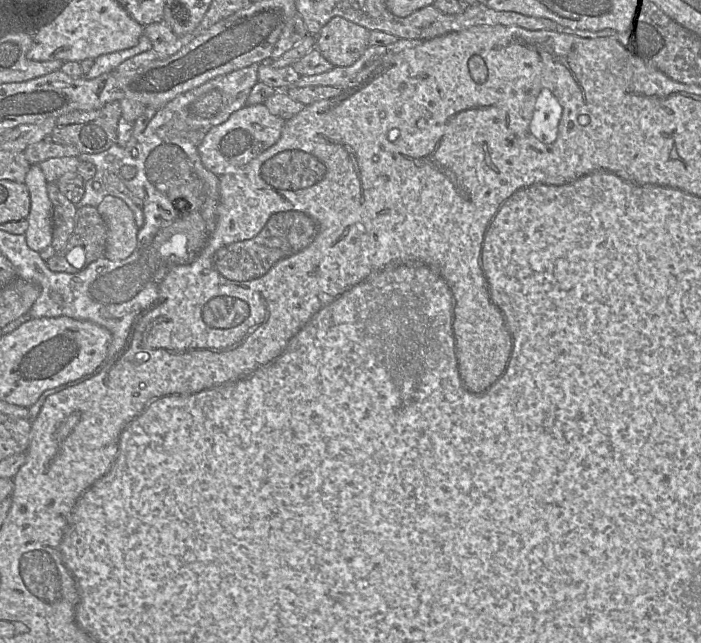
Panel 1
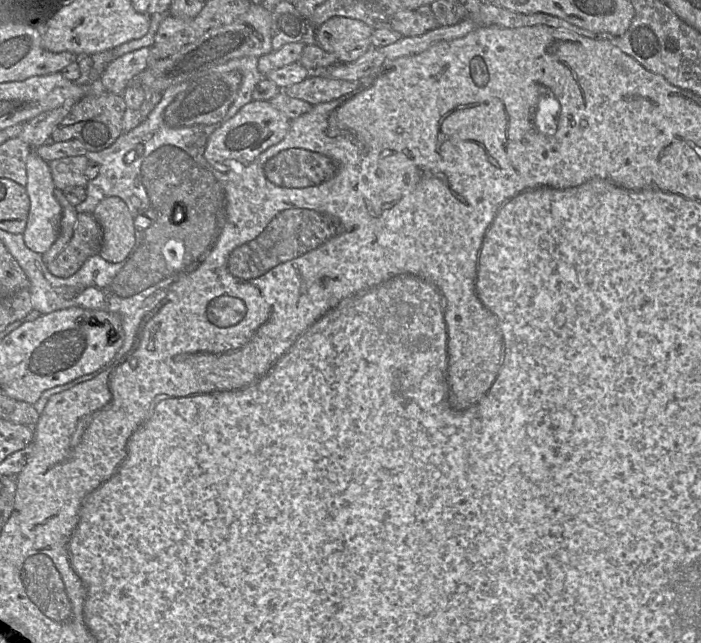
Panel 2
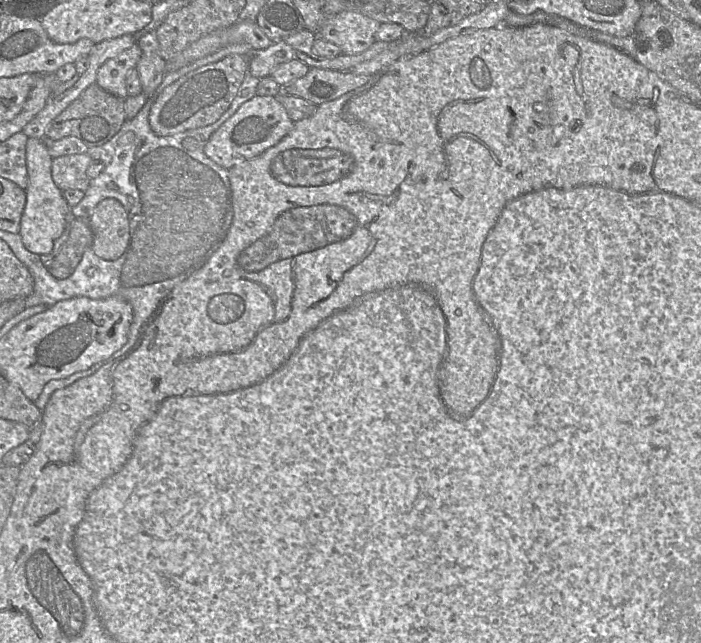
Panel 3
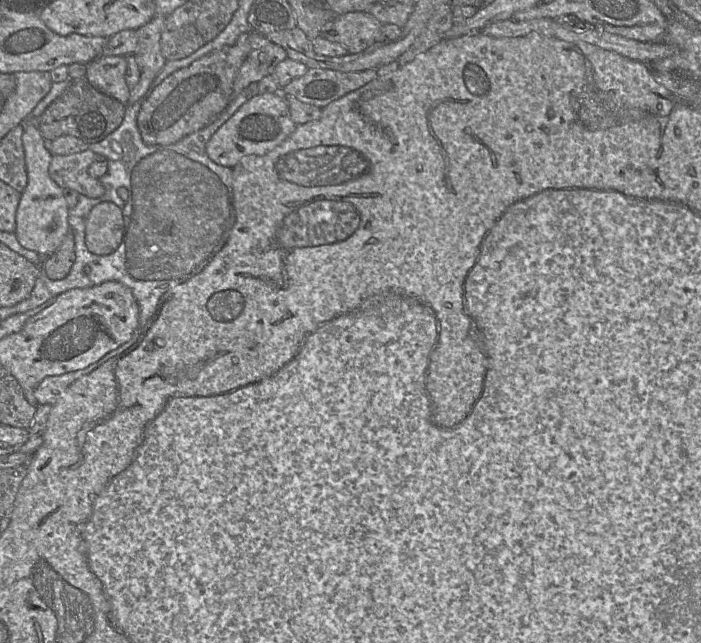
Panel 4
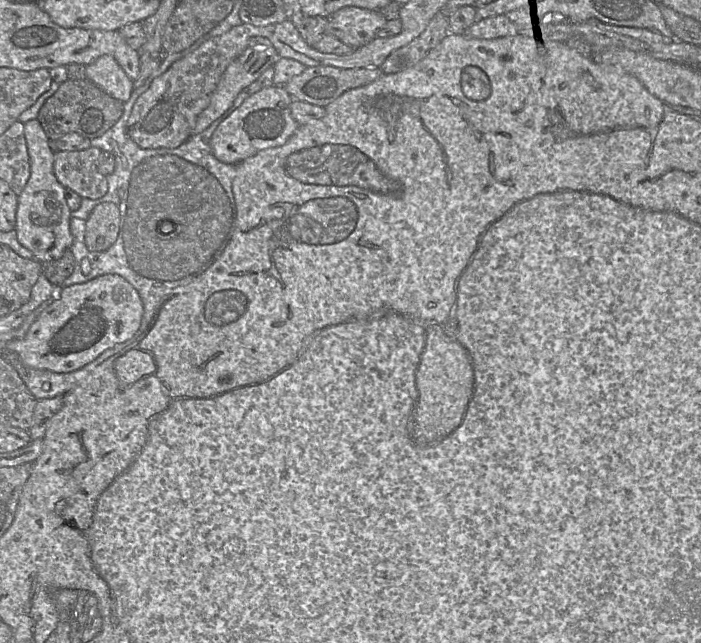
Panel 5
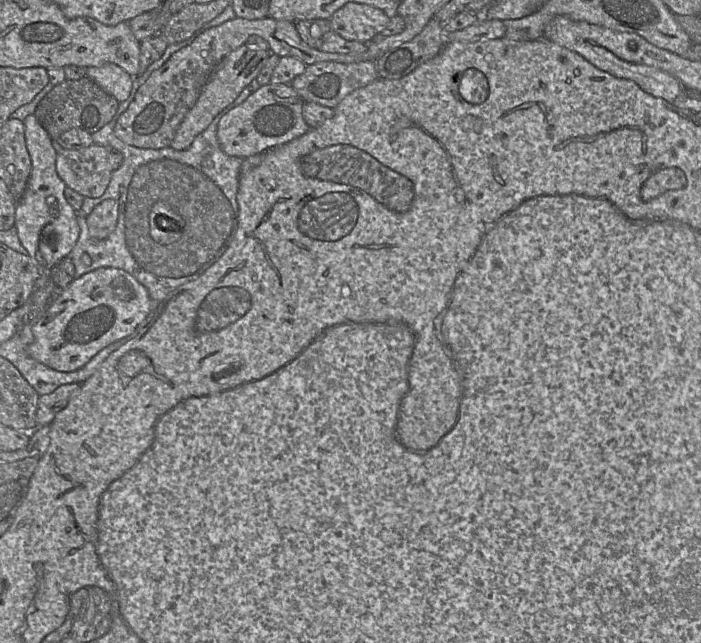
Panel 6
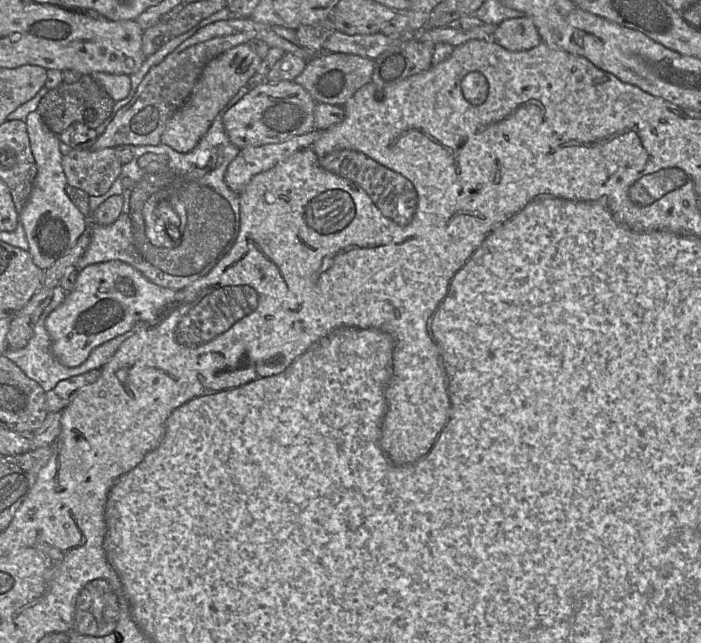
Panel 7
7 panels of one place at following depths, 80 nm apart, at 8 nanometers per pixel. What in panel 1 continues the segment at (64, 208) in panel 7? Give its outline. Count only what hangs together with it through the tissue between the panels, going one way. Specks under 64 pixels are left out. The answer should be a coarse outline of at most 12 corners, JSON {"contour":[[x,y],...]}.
{"contour":[[39,165],[25,179],[30,212],[24,235],[38,253],[52,241],[52,203]]}

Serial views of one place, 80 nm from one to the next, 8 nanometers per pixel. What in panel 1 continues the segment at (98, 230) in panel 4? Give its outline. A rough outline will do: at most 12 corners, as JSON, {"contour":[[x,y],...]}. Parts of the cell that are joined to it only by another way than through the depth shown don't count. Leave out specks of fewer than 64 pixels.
{"contour":[[106,196],[97,210],[107,225],[104,257],[128,258],[139,230],[122,199]]}

